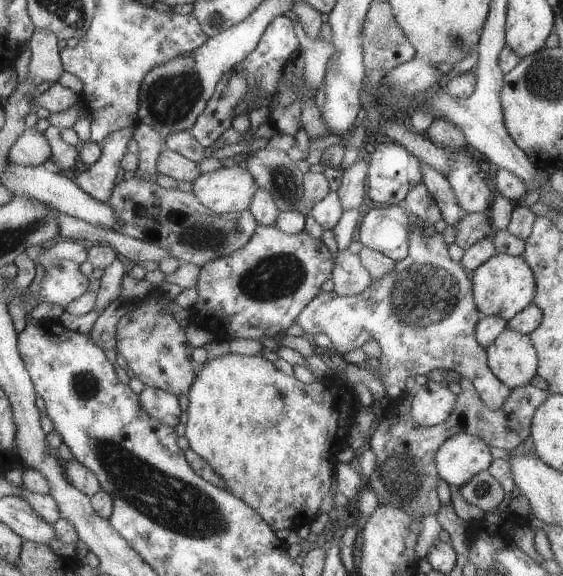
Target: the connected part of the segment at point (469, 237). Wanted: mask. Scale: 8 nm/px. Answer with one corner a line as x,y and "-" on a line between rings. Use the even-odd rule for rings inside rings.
486,212
467,213
458,222
455,231
455,243
466,250
483,238
494,236
495,227

